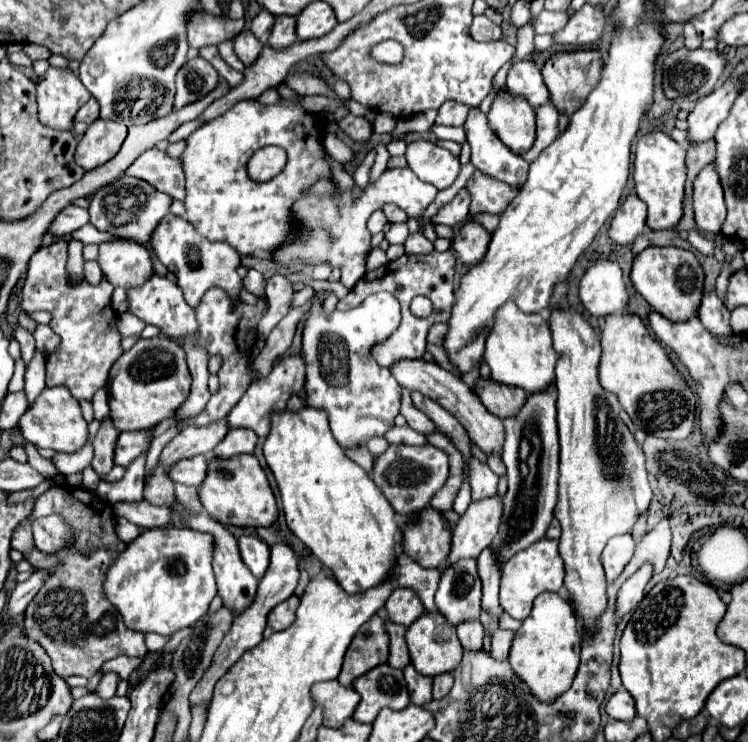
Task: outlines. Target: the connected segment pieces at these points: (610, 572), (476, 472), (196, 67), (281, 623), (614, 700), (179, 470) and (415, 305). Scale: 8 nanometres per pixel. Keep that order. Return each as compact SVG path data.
M630 534L616 536L606 544L602 552L602 562L604 562L604 572L608 582L614 582L622 574L622 570L632 560L632 554L634 554L634 542Z
M472 458L472 466L470 466L472 500L478 502L480 498L490 498L492 494L496 494L496 484L498 484L498 476L486 464L480 464L476 458Z
M204 58L188 60L176 76L174 108L178 110L178 108L192 104L198 98L210 94L218 86L218 80L220 80L220 76L208 60L204 60Z
M292 596L292 598L288 598L286 602L282 602L280 606L276 606L276 608L268 614L268 626L266 626L264 638L270 638L270 634L288 628L288 626L294 622L294 614L296 614L298 604L300 604L300 598L298 598L298 596Z
M620 688L604 706L606 714L612 718L612 720L620 720L620 722L632 722L636 718L636 706L634 706L634 700L632 696Z
M206 456L196 458L184 458L168 468L168 476L174 482L188 484L188 486L200 486L206 478Z
M424 296L414 298L410 308L412 308L412 312L418 314L418 316L428 316L428 314L432 314L432 302L428 302L428 298L424 298Z

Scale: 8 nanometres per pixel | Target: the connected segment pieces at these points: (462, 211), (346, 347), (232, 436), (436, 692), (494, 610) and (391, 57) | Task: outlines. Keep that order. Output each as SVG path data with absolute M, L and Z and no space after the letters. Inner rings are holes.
M460 190L456 198L448 204L444 204L434 216L432 224L444 224L444 226L460 226L468 218L468 208L470 208L470 196L466 190Z
M388 292L372 294L352 312L334 310L332 314L324 314L322 304L314 304L310 308L310 316L306 320L302 336L302 354L306 360L306 406L326 410L330 430L344 450L358 448L374 436L384 436L388 428L394 426L394 418L400 412L402 386L396 382L392 370L388 366L380 366L372 356L372 348L380 342L386 342L392 332L396 332L396 326L400 326L400 304Z
M230 430L226 438L216 446L214 454L218 458L230 458L232 454L244 454L244 452L254 452L256 448L256 434L252 430Z
M450 672L436 676L436 678L434 678L434 690L432 690L434 700L440 700L440 698L448 696L448 692L452 690L452 682L454 682L454 678L452 678Z
M486 548L478 556L478 574L482 578L482 608L496 618L502 616L502 606L498 602L498 582L500 582L500 568L496 564L496 556L490 548Z
M386 40L386 42L380 42L374 50L372 50L372 56L378 60L378 62L392 62L392 64L396 64L396 62L400 62L402 60L402 54L404 54L404 50L402 50L402 46L398 44L398 42L394 42L394 40Z

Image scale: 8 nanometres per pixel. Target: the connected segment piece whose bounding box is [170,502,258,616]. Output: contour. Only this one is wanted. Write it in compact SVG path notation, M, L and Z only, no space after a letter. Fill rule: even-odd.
M174 502L170 510L178 512L182 516L182 520L186 522L188 528L204 530L204 532L210 532L214 536L214 562L212 562L212 566L214 566L214 574L216 574L218 594L220 594L224 606L228 606L228 610L234 612L234 616L240 614L240 610L244 610L244 606L248 606L248 602L252 602L252 596L256 596L258 580L252 576L252 572L248 570L248 566L244 566L244 562L240 558L240 550L238 550L238 540L220 522L216 522L214 518L210 518L206 512L192 514L180 502Z

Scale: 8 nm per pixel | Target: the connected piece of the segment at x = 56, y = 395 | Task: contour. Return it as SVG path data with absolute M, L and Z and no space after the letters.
M52 386L44 388L34 404L22 414L18 422L18 430L26 442L34 444L36 448L52 448L56 452L76 452L88 440L88 424L82 418L82 410L76 398L72 398L66 386Z

